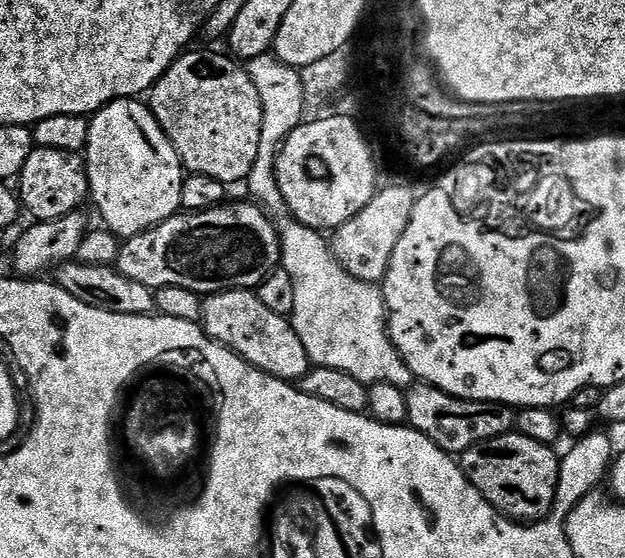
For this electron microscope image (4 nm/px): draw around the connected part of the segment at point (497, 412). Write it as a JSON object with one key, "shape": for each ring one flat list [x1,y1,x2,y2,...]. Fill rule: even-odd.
{"shape":[[416,383,407,390,407,424,420,433,425,433,442,451,459,455,483,441,494,439,503,433,513,432,517,410,511,405,497,401,467,401,450,395,433,385]]}

